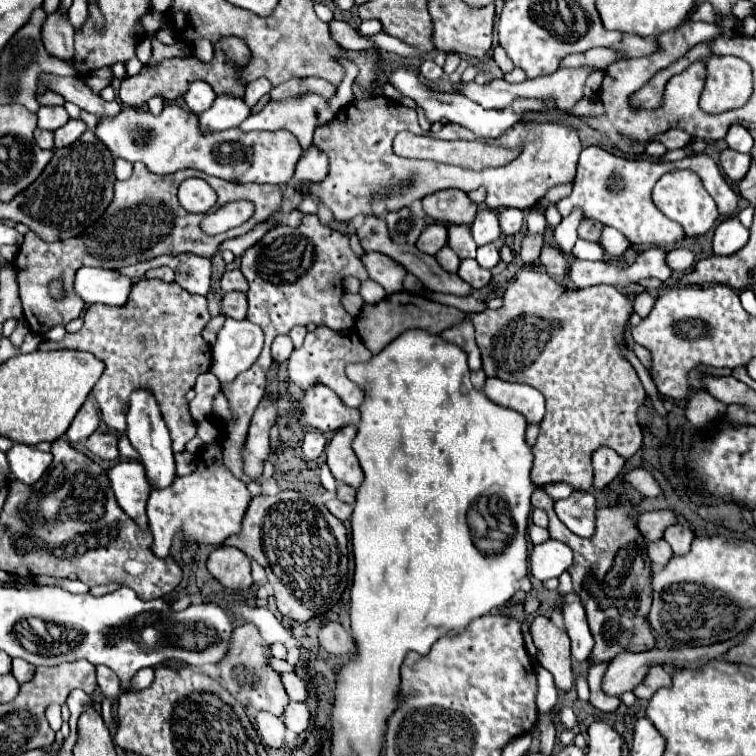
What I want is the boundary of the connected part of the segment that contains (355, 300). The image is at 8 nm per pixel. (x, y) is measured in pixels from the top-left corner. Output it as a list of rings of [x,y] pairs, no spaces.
[[[345,294],[343,296],[343,306],[351,316],[357,316],[363,306],[363,298],[359,294]]]

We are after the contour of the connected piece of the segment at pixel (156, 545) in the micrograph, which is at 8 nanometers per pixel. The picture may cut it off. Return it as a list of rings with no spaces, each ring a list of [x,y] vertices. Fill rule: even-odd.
[[[213,456],[211,466],[197,466],[193,474],[175,478],[169,488],[151,492],[147,500],[147,516],[153,532],[151,552],[159,558],[165,558],[177,530],[183,530],[185,538],[195,538],[199,544],[223,544],[227,536],[239,532],[249,500],[251,494],[247,492],[245,484],[235,480],[235,476],[223,466],[221,456]]]

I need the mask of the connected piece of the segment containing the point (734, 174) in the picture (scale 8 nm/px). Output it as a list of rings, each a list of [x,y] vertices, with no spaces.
[[[725,148],[721,152],[721,166],[731,180],[741,180],[749,170],[749,162],[751,162],[749,154],[741,154],[731,148]]]

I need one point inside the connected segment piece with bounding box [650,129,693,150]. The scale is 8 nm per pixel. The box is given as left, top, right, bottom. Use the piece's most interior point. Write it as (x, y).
(673, 139)

